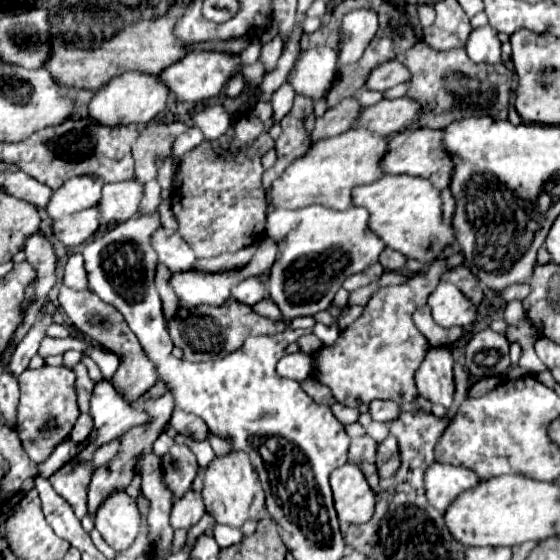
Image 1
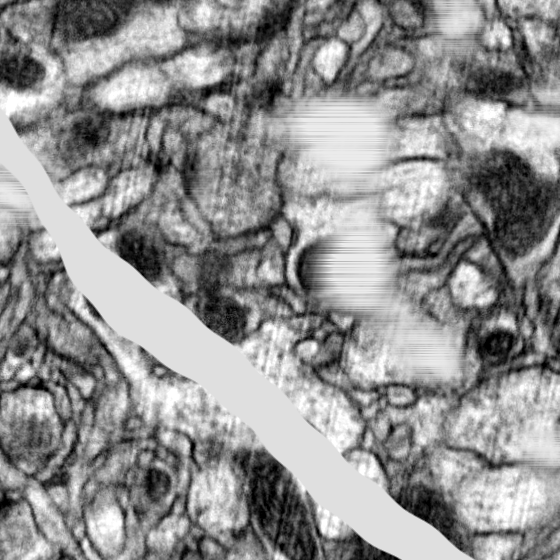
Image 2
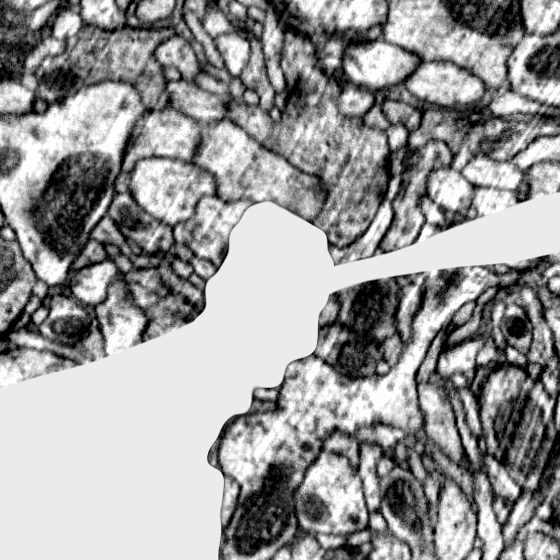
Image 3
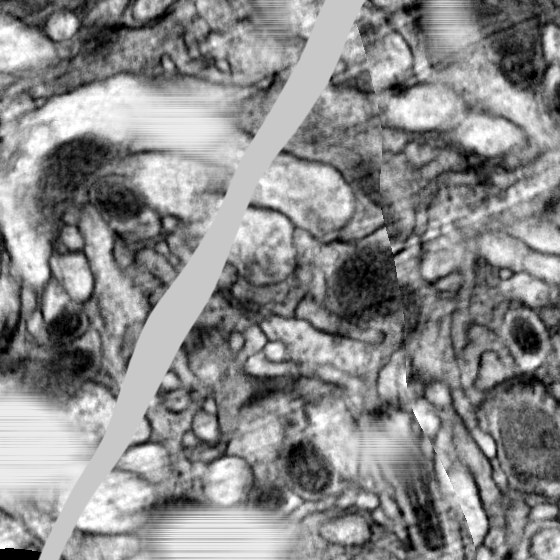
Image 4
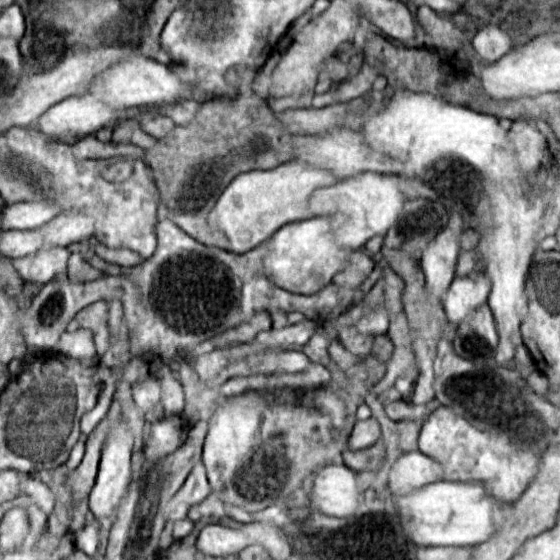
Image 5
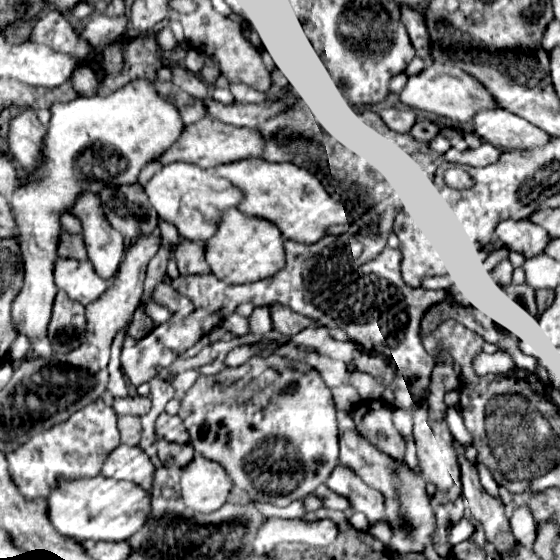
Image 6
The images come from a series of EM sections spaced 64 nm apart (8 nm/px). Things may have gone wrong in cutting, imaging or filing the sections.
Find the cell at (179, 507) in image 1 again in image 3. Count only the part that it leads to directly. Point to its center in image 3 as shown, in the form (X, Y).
(390, 559)

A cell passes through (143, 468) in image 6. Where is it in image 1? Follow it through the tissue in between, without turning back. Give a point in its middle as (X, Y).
(444, 483)

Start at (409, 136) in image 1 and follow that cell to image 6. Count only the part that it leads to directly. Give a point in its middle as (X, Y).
(206, 144)

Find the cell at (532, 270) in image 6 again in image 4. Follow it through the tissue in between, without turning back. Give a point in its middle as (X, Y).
(534, 293)

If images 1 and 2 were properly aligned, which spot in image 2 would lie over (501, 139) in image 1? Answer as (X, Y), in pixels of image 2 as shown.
(519, 121)

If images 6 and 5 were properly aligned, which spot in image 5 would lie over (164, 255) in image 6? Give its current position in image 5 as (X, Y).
(379, 265)

